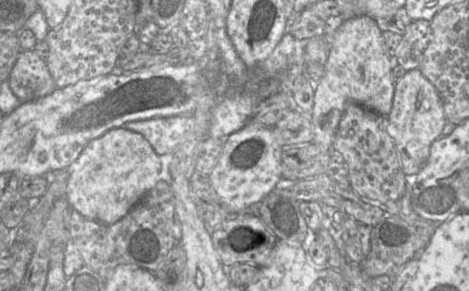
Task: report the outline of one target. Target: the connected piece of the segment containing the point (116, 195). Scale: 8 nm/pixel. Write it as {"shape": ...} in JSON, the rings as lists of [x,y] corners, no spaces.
{"shape":[[[119,127],[90,141],[68,168],[65,198],[69,204],[68,208],[75,209],[83,217],[104,224],[114,224],[122,219],[158,180],[164,180],[171,186],[169,158],[161,158],[140,133]]]}

